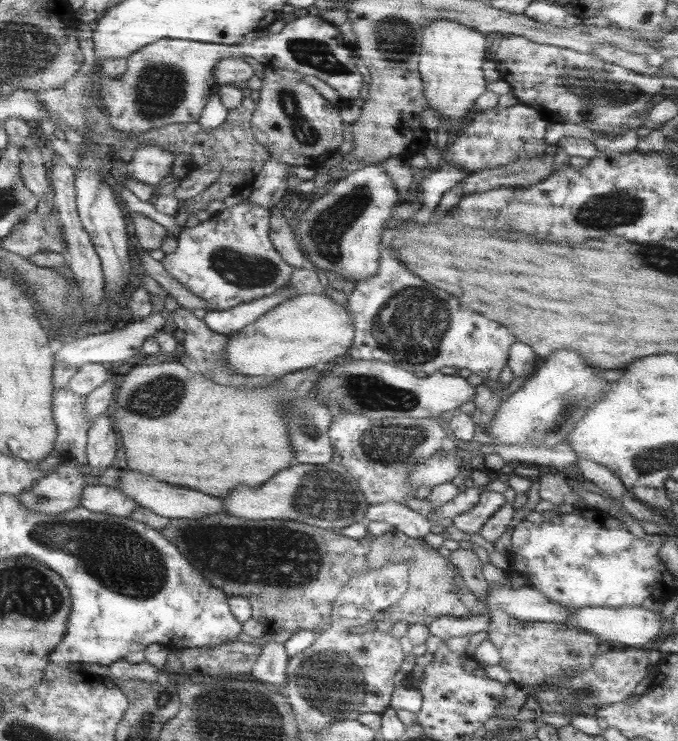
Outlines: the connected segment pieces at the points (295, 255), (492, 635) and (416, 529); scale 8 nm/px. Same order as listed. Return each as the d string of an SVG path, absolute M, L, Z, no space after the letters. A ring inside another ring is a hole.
M283 211L272 214L270 224L270 237L273 244L281 253L281 256L294 268L307 266L307 261L299 247L299 241L296 234L291 228L291 224L287 222L287 218L283 216Z
M499 609L487 611L489 620L485 630L486 640L489 640L498 650L500 656L498 664L508 672L511 682L526 691L527 696L536 698L539 708L545 714L562 716L564 723L568 723L573 714L593 715L599 707L625 701L633 692L635 685L639 684L639 681L649 672L647 650L631 649L617 650L617 652L609 650L595 656L599 640L594 634L582 628L571 627L565 623L523 622Z
M391 501L369 504L365 521L384 522L391 529L395 529L409 538L417 539L427 536L430 532L429 528L433 525L427 516L411 510L404 504Z

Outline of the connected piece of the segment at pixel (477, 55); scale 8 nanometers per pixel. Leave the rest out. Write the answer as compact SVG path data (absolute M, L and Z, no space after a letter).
M434 20L422 28L417 68L422 80L423 99L427 101L428 108L437 112L440 124L448 128L449 135L455 133L467 121L471 114L471 106L482 92L486 91L485 80L481 73L481 64L486 60L485 50L485 35L469 27L461 26L457 22Z

